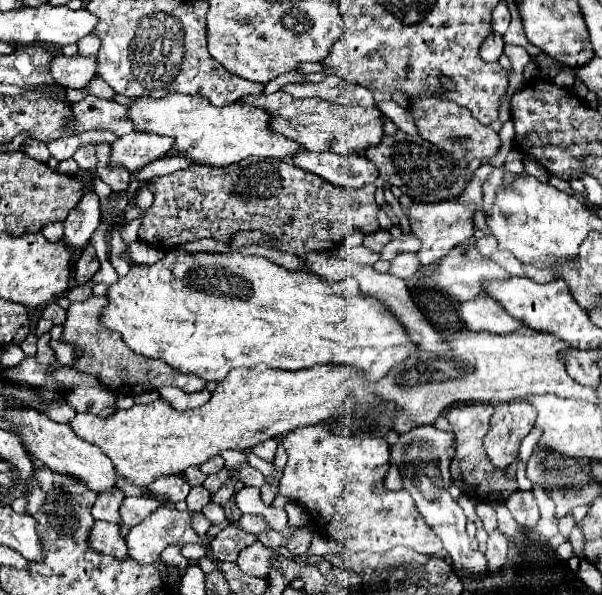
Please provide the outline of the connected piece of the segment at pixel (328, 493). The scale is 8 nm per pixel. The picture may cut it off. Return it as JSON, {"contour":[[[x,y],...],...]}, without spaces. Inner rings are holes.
{"contour":[[[313,424],[313,426],[303,426],[297,430],[291,430],[285,436],[283,446],[285,446],[289,458],[287,458],[283,476],[279,480],[279,494],[301,502],[307,508],[307,512],[311,514],[315,526],[321,528],[319,532],[337,538],[343,546],[347,546],[353,552],[387,552],[395,546],[405,546],[405,548],[417,550],[421,554],[437,554],[443,550],[441,540],[433,534],[433,530],[429,530],[429,526],[417,512],[415,502],[407,490],[401,490],[401,492],[385,490],[385,494],[381,498],[377,498],[373,494],[373,486],[381,484],[389,470],[391,454],[389,454],[389,444],[385,438],[339,436],[339,434],[325,430],[325,426],[321,426],[321,424]]]}

